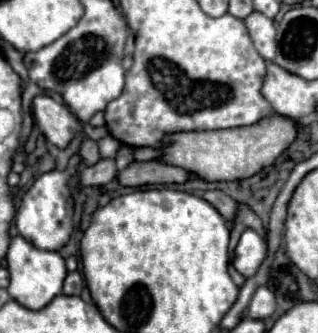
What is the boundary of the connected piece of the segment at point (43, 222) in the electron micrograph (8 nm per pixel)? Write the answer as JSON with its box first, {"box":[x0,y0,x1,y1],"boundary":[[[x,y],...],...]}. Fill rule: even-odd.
{"box":[16,155,80,251],"boundary":[[[74,155],[70,159],[70,165],[64,171],[48,171],[40,175],[34,185],[24,193],[18,213],[16,213],[16,227],[24,239],[28,239],[34,247],[44,251],[60,251],[72,235],[72,213],[74,213],[74,201],[68,189],[68,179],[76,173],[76,167],[80,163],[80,155]]]}

